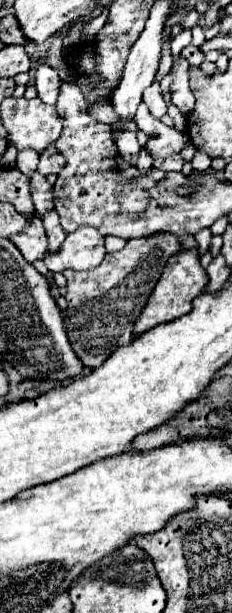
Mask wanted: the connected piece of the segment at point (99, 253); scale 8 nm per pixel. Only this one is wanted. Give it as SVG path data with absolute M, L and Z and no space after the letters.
M82 225L78 231L66 235L66 241L58 253L46 255L44 263L52 273L62 273L66 269L84 271L98 267L106 255L104 235L90 225Z

